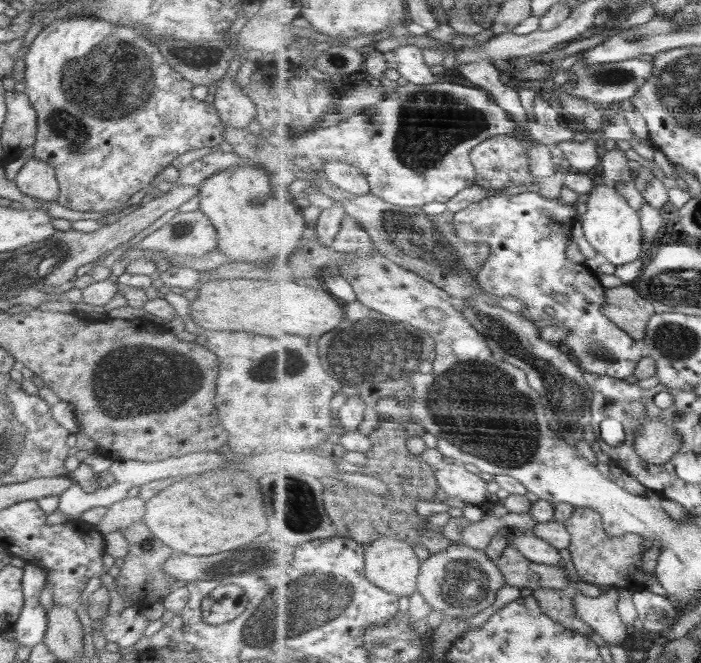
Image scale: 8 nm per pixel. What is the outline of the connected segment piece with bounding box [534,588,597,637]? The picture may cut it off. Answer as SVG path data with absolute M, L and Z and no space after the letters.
M538 588L534 596L540 602L542 611L554 620L589 637L597 632L582 616L577 614L572 593L567 590Z

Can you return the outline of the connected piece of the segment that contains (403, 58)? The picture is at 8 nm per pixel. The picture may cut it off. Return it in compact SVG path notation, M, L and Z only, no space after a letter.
M401 46L386 54L390 69L398 70L404 79L413 84L440 84L442 78L432 72L425 60L424 50L418 46Z

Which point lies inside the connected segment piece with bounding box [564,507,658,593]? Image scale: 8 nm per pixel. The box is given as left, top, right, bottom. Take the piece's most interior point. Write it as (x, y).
(601, 559)

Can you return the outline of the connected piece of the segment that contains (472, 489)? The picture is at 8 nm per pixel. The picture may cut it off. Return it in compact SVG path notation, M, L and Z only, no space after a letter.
M449 461L439 467L437 479L441 488L452 498L479 505L488 500L488 482L470 472L459 462Z

